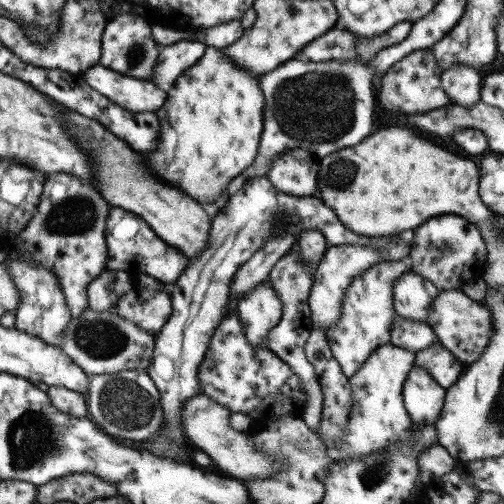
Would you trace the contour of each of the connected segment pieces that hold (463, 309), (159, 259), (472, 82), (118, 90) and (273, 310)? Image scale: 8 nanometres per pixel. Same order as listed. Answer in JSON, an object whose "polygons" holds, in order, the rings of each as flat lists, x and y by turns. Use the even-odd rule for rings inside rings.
{"polygons":[[[462,290,439,291,428,307,425,321,434,330,438,341,466,365,478,360,494,333,490,310,482,302,470,299]],[[110,205,105,235,108,247,107,269,127,271,130,275,144,273,160,282,173,285,188,265,189,258,186,253,160,239,140,216,122,208]],[[452,66,441,76,441,87,450,101,465,107,481,100,482,84,482,74,472,66]],[[102,65,90,68,84,80,110,98,114,104,122,104,126,110,156,112,166,100,167,92,158,88,152,81,124,76]],[[269,279,240,297,237,313,248,341,258,347,265,346,266,335,282,318,282,302]]]}

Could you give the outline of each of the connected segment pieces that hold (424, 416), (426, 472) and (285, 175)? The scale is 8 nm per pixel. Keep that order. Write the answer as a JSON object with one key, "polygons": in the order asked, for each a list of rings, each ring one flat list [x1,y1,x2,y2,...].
{"polygons":[[[413,365,404,381,402,397,405,410,416,424,435,424,439,418,446,389,422,365]],[[436,444,426,448,419,456,420,483,424,486,436,482,440,476,451,472,455,467,455,461,450,453,442,446]],[[292,148,272,160,272,166,266,172,266,176,286,195,315,197,319,194,316,181,319,159,308,150]]]}

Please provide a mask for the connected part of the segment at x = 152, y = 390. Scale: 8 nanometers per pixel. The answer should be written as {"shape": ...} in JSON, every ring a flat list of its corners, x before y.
{"shape":[[144,369,125,370,90,376,90,388,86,393,88,418,105,433,118,438,126,438,124,444,136,444,155,438,162,426,160,393]]}

